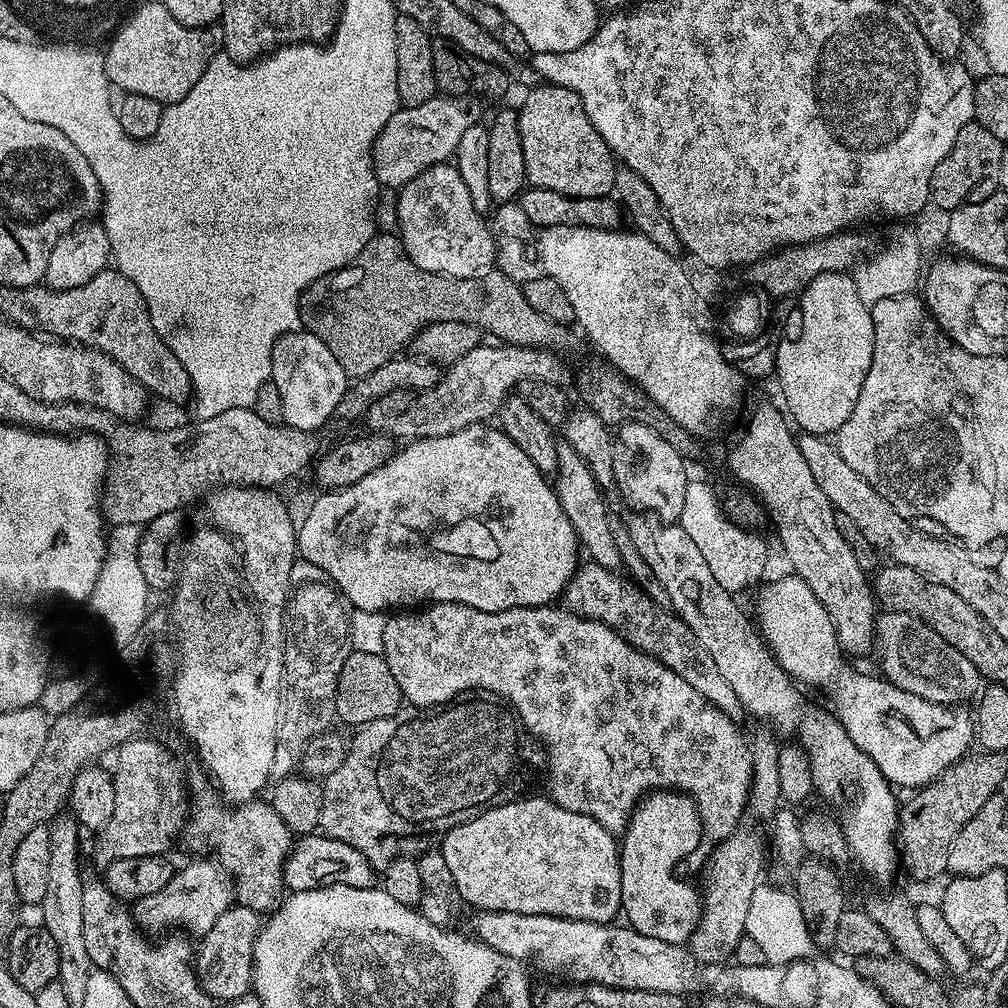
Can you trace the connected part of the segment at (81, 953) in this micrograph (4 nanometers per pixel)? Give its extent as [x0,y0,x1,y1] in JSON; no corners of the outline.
[42,819,93,1006]

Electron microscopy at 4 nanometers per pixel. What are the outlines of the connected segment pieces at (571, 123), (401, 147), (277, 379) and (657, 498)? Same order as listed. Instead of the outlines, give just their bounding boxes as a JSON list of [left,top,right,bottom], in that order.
[[518,83,618,198],[372,94,482,190],[271,330,350,433],[612,423,690,522]]

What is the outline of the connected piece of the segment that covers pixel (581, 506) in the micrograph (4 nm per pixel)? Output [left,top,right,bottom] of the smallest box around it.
[554,442,621,569]

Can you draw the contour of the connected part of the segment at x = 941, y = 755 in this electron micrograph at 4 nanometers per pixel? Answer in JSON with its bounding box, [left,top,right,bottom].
[756,574,976,790]

